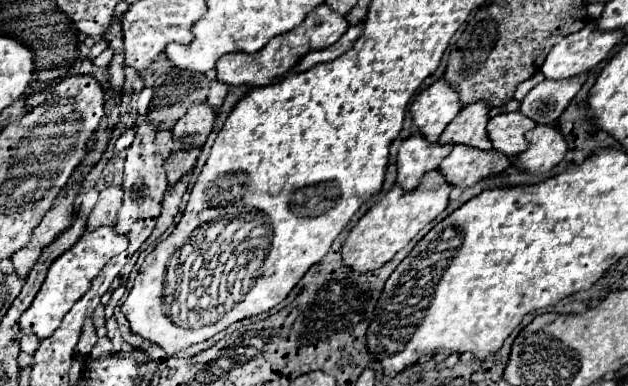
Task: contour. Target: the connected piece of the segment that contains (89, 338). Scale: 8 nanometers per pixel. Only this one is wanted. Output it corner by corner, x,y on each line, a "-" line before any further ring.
87,318
87,320
85,320
85,326
83,326
83,332
81,332
81,338
79,338
79,344
77,344
77,348
75,348
75,352
87,356
87,354
93,350
95,342
97,342
97,334
95,334
95,328
93,328
93,324
91,324
91,318

